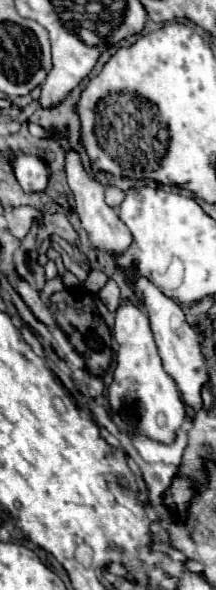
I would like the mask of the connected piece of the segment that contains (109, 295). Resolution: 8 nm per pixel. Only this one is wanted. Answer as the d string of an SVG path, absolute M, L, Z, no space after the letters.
M109 279L109 283L97 293L97 297L107 305L107 309L111 311L111 313L115 313L117 309L119 309L119 305L121 305L121 297L119 297L119 287L115 285L115 281L111 281Z

